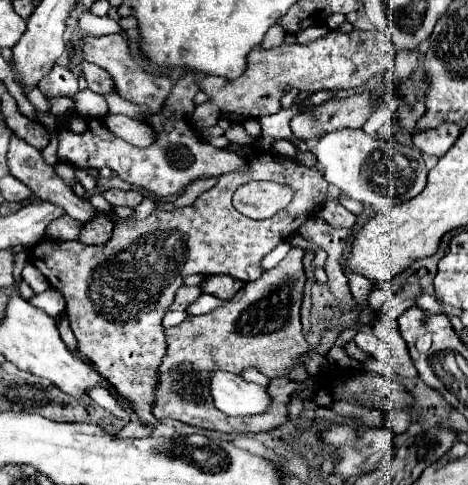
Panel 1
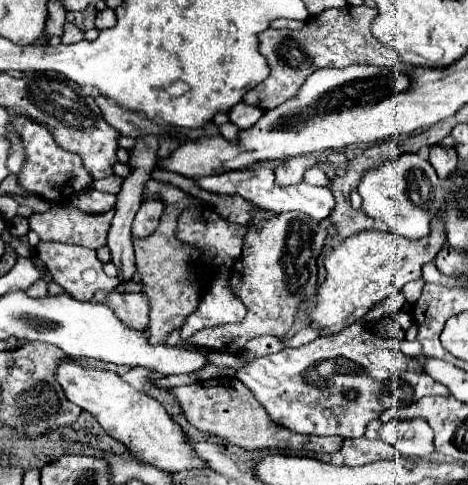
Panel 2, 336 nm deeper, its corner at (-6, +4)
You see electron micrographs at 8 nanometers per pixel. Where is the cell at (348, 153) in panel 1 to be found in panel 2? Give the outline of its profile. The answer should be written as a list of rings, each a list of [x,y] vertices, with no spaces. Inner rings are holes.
[[[403,153],[369,171],[359,183],[363,211],[375,221],[385,223],[383,229],[407,239],[421,239],[431,233],[431,219],[439,215],[449,199],[449,189],[437,177],[431,163],[417,153]]]

